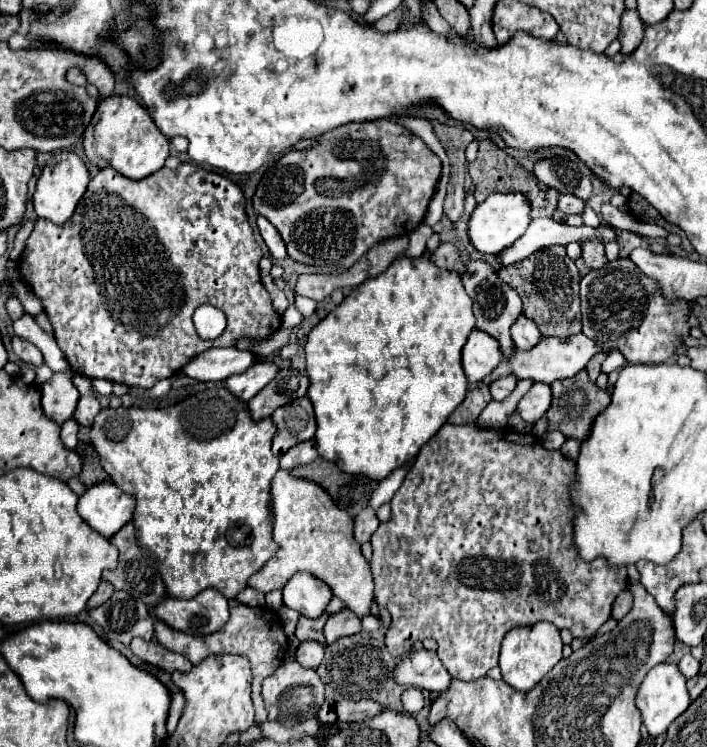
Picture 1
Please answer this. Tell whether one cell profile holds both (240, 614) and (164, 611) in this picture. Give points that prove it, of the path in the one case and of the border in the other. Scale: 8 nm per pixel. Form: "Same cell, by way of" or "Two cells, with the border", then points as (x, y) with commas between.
Two cells, with the border (154, 619), (160, 620), (169, 628), (184, 632), (185, 634), (208, 636), (223, 628), (228, 622), (230, 618), (230, 603), (228, 603), (228, 599)

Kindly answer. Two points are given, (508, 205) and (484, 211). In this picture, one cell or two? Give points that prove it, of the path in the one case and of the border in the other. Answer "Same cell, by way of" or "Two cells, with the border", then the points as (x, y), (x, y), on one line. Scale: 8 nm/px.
Same cell, by way of (498, 204)

